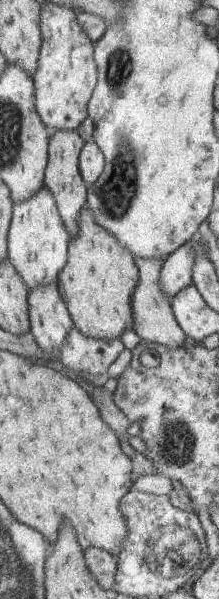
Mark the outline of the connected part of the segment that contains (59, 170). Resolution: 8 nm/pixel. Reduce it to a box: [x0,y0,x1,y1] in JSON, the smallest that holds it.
[45,130,89,238]

